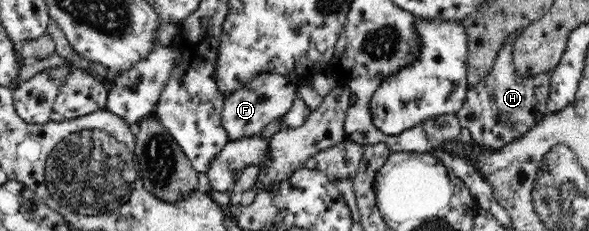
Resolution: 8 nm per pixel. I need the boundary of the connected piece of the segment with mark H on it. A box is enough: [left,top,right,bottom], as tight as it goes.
[456,34,551,151]

